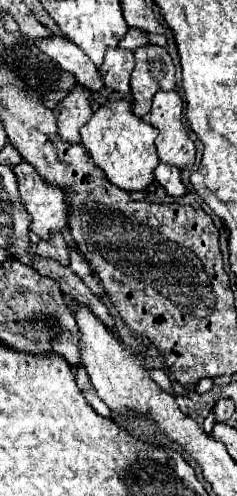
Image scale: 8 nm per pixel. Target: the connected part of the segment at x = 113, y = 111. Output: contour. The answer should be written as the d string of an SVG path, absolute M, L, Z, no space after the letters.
M126 99L108 101L106 105L102 105L92 115L92 119L82 127L80 135L88 155L106 173L112 185L130 193L130 191L144 191L154 181L152 171L160 163L154 147L154 139L158 131L150 123L136 117Z

